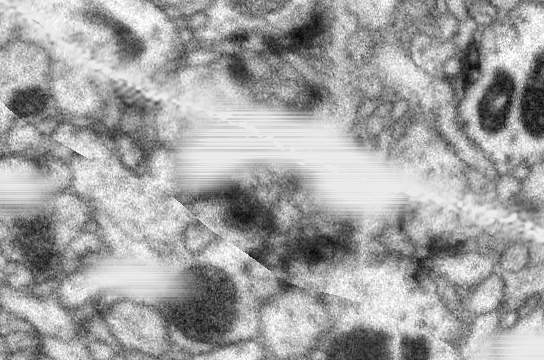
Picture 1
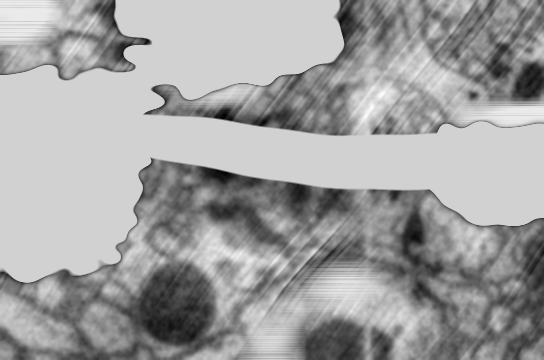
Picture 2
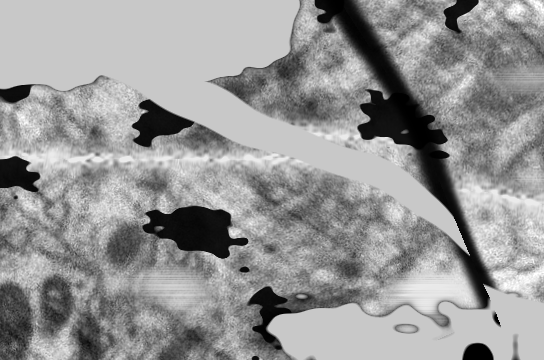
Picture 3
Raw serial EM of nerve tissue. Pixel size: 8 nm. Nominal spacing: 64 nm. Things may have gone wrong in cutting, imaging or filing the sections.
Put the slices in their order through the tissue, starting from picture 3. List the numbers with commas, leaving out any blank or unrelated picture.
3, 1, 2

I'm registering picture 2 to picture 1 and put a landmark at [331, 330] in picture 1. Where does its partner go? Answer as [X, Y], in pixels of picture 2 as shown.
[302, 320]

